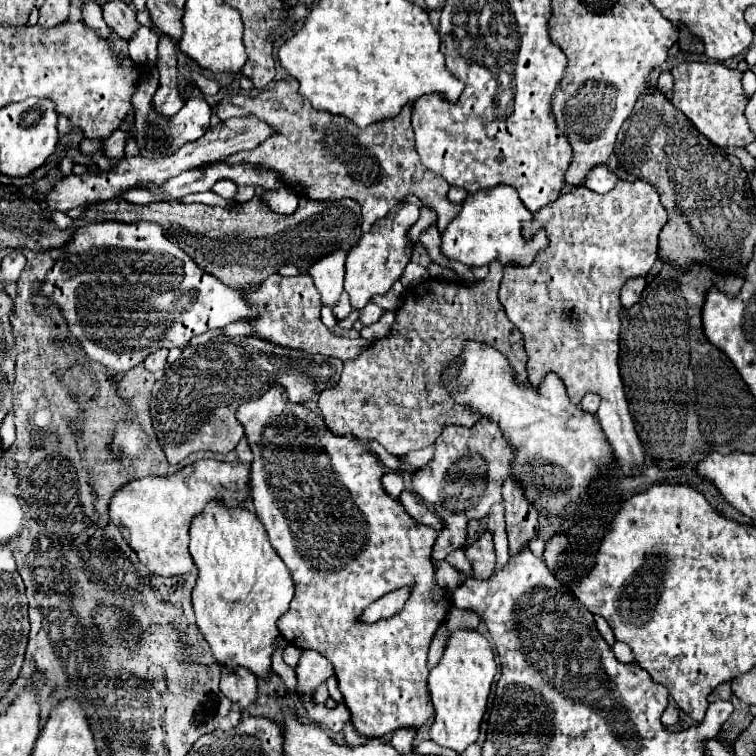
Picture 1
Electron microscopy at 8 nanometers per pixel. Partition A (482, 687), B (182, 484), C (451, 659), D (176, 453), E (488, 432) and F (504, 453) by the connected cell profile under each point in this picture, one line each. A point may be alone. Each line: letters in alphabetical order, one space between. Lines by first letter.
A C
B
D
E F

